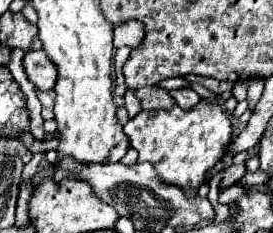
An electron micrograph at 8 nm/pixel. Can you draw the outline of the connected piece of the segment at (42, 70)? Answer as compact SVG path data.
M29 50L23 56L23 68L29 82L37 90L51 90L57 80L57 70L43 50Z

